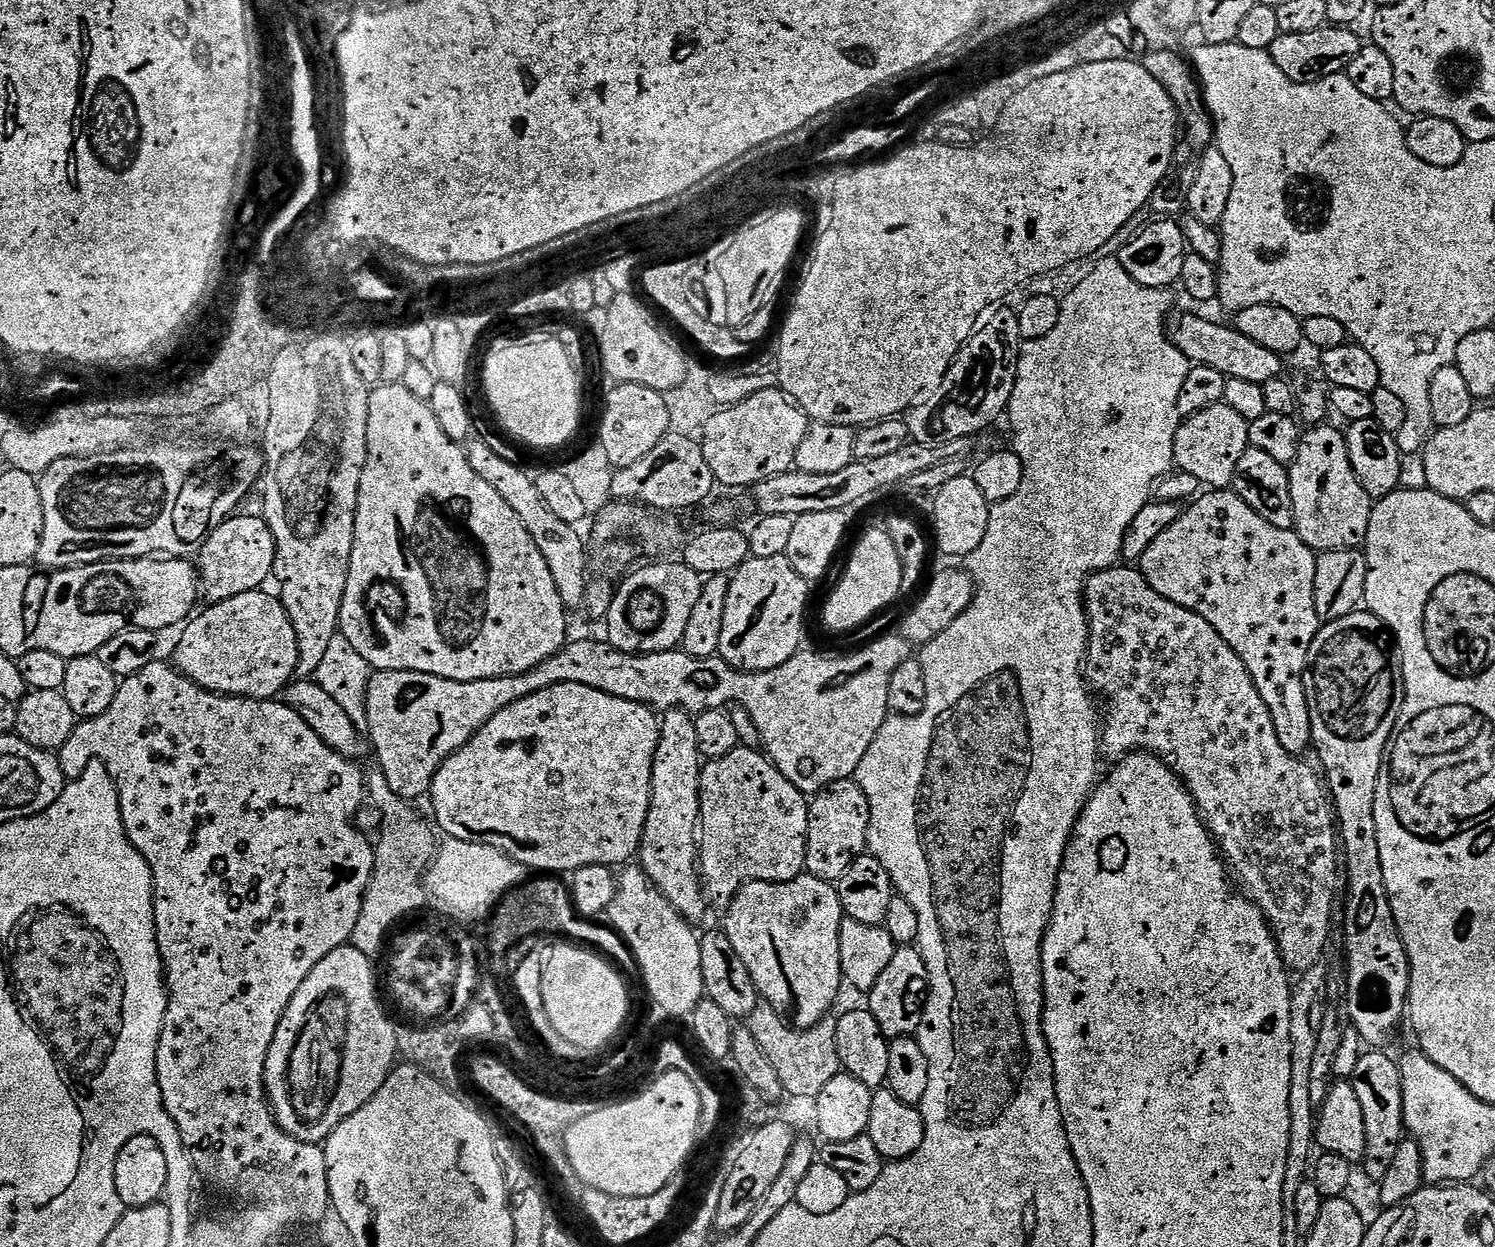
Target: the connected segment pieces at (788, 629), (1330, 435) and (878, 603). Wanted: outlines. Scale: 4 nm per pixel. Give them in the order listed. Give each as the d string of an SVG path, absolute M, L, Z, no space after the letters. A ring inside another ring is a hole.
M787 555L778 558L758 558L752 556L738 571L731 573L728 585L730 586L730 594L726 594L726 615L722 618L722 634L720 635L719 657L725 660L728 665L742 672L765 672L766 670L774 670L778 666L782 666L782 662L786 662L791 656L795 656L801 651L804 640L804 611L808 608L808 588L809 581L803 580L798 574L798 570L794 570L794 566L790 566Z
M1319 423L1301 435L1298 458L1288 468L1296 519L1294 531L1317 554L1359 549L1368 536L1374 507L1374 497L1364 489L1358 474L1354 474L1347 435L1329 424Z
M883 527L872 528L856 544L844 577L824 604L824 624L832 632L852 632L860 628L871 616L876 616L887 604L892 604L901 595L902 566L898 562L898 550L890 542L890 534Z

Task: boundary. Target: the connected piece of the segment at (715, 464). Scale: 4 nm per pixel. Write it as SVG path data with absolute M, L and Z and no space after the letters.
M767 388L758 390L746 398L746 402L738 402L721 407L715 411L705 424L704 436L700 439L702 450L706 454L706 462L710 462L710 470L714 470L717 485L728 488L745 488L751 490L757 484L766 482L783 472L793 471L798 454L798 446L802 438L806 438L810 421L808 415L800 409L792 397L784 393L783 388Z

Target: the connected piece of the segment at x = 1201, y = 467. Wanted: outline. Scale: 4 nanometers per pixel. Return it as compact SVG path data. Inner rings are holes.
M1225 402L1187 417L1174 438L1175 467L1186 474L1194 474L1201 486L1212 490L1227 489L1234 478L1234 470L1238 470L1238 461L1250 447L1248 425L1246 418Z

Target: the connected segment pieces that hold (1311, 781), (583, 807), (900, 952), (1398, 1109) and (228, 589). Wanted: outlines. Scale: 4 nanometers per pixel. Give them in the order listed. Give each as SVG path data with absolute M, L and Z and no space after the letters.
M1113 566L1113 567L1111 567L1111 568L1104 568L1104 569L1102 569L1102 571L1100 571L1100 572L1094 572L1094 573L1092 573L1092 575L1091 575L1091 576L1089 576L1089 577L1088 577L1088 582L1087 582L1087 584L1085 584L1085 585L1084 585L1084 609L1085 609L1085 610L1086 610L1086 614L1087 614L1087 615L1088 615L1088 654L1087 654L1087 656L1085 656L1085 658L1084 658L1084 663L1083 663L1083 665L1082 665L1082 671L1083 671L1083 674L1084 674L1084 679L1085 679L1085 681L1086 681L1086 683L1087 683L1087 685L1088 685L1088 687L1089 687L1089 689L1091 689L1091 691L1092 691L1092 692L1093 692L1093 693L1096 693L1096 694L1099 694L1099 692L1101 692L1101 694L1102 694L1102 695L1104 695L1104 700L1105 700L1105 702L1106 702L1106 703L1108 703L1108 713L1106 713L1106 714L1105 714L1105 713L1103 713L1103 716L1102 716L1102 752L1103 752L1103 755L1105 755L1105 754L1106 754L1106 755L1108 755L1108 756L1116 756L1116 757L1115 757L1115 758L1123 758L1123 757L1125 757L1125 756L1127 756L1127 755L1129 755L1129 754L1131 754L1131 753L1133 753L1133 752L1151 752L1151 753L1152 753L1152 755L1154 755L1154 756L1158 756L1158 757L1161 757L1161 758L1163 758L1163 759L1165 759L1165 760L1167 760L1167 761L1168 761L1168 763L1169 763L1169 764L1171 764L1171 765L1172 765L1172 767L1173 767L1173 768L1175 768L1175 769L1176 769L1176 775L1177 775L1177 776L1179 776L1179 777L1180 777L1180 779L1181 779L1181 780L1183 780L1183 781L1184 781L1184 784L1185 784L1185 785L1186 785L1186 787L1187 787L1187 788L1188 788L1188 792L1189 792L1189 794L1190 794L1190 795L1192 795L1192 800L1193 800L1193 801L1194 801L1194 803L1195 803L1195 804L1196 804L1196 808L1197 808L1197 809L1199 809L1199 811L1200 811L1200 815L1201 815L1201 816L1203 816L1203 817L1204 817L1204 824L1205 824L1205 825L1207 825L1207 827L1208 827L1208 831L1209 831L1209 832L1211 832L1211 834L1212 834L1212 839L1213 839L1213 840L1215 840L1215 842L1216 842L1216 847L1217 847L1217 849L1218 849L1218 851L1219 851L1219 853L1220 853L1220 855L1221 855L1221 856L1223 856L1223 857L1224 857L1224 862L1225 862L1225 865L1226 865L1226 867L1227 867L1227 869L1228 869L1228 871L1229 871L1229 873L1230 873L1230 876L1231 876L1231 879L1232 879L1232 880L1233 880L1233 881L1235 881L1235 883L1236 883L1236 884L1237 884L1237 885L1238 885L1238 888L1239 888L1239 891L1240 891L1240 892L1241 892L1241 893L1243 893L1243 895L1245 895L1245 896L1247 896L1247 897L1248 897L1248 899L1250 899L1250 900L1252 900L1252 901L1253 901L1253 902L1254 902L1254 903L1256 903L1256 905L1257 905L1257 906L1258 906L1258 907L1260 907L1260 909L1261 909L1261 910L1262 910L1262 914L1263 914L1263 915L1264 915L1264 917L1266 917L1266 918L1267 918L1267 919L1268 919L1268 923L1269 923L1269 924L1271 924L1271 926L1272 926L1272 932L1273 932L1273 934L1275 934L1275 935L1276 935L1276 945L1277 945L1277 946L1278 946L1278 950L1279 950L1279 951L1280 951L1280 957L1281 957L1281 958L1282 958L1282 962L1283 962L1283 963L1284 963L1284 966L1285 966L1285 968L1287 968L1287 969L1288 969L1288 971L1289 971L1289 973L1292 973L1292 974L1299 974L1299 973L1301 973L1301 972L1304 972L1304 971L1306 971L1306 970L1308 970L1308 969L1309 969L1309 968L1311 968L1311 967L1312 967L1312 966L1314 966L1314 964L1315 964L1315 963L1316 963L1316 962L1318 962L1318 961L1319 961L1319 960L1322 960L1322 959L1325 959L1325 956L1326 956L1326 953L1324 953L1324 951L1326 951L1326 950L1327 950L1327 948L1328 948L1328 939L1330 939L1330 938L1331 938L1331 936L1332 936L1332 911L1334 911L1334 910L1335 910L1335 908L1336 908L1336 887L1338 887L1338 886L1339 886L1339 884L1340 884L1340 887L1341 887L1341 884L1342 884L1342 864L1341 864L1341 861L1340 861L1340 860L1339 860L1339 859L1338 859L1338 821L1337 821L1337 819L1336 819L1336 817L1335 817L1335 815L1334 815L1334 809L1333 809L1333 807L1332 807L1332 805L1331 805L1331 803L1330 803L1330 796L1329 796L1329 793L1328 793L1328 792L1327 792L1327 791L1326 791L1326 784L1325 784L1325 781L1324 781L1324 780L1323 780L1323 779L1322 779L1322 776L1321 776L1321 773L1320 773L1320 772L1319 772L1319 771L1317 771L1317 772L1315 772L1315 770L1314 770L1314 769L1312 769L1312 768L1311 768L1311 766L1310 766L1310 765L1308 765L1308 764L1307 764L1307 762L1306 762L1306 761L1307 761L1307 759L1304 759L1304 758L1301 758L1301 757L1299 757L1299 756L1295 756L1295 755L1294 755L1294 754L1290 754L1290 750L1286 750L1286 746L1282 746L1282 742L1278 742L1278 730L1274 730L1274 718L1273 718L1273 717L1272 717L1272 715L1271 715L1271 714L1270 714L1270 710L1269 710L1269 709L1268 709L1268 707L1267 707L1267 706L1266 706L1266 702L1262 702L1262 694L1258 694L1258 686L1254 686L1254 678L1250 678L1250 670L1246 670L1246 666L1245 666L1245 665L1244 665L1244 663L1243 663L1243 662L1242 662L1242 658L1238 658L1238 654L1234 654L1234 650L1233 650L1233 649L1232 649L1232 647L1230 647L1230 645L1229 645L1229 644L1228 644L1228 643L1227 643L1227 642L1226 642L1226 638L1222 638L1222 634L1218 634L1218 630L1214 630L1214 626L1210 626L1210 622L1206 622L1206 618L1202 618L1202 617L1201 617L1201 616L1199 616L1199 615L1198 615L1198 614L1194 614L1194 610L1186 610L1186 606L1178 606L1178 602L1170 602L1170 598L1162 598L1162 594L1158 594L1158 590L1154 590L1154 586L1150 586L1150 582L1146 582L1146 578L1145 578L1145 577L1144 577L1144 575L1142 575L1142 573L1141 573L1141 572L1140 572L1140 569L1139 569L1139 567L1136 567L1136 566L1124 566L1124 567L1128 567L1128 568L1120 568L1120 567L1121 567L1121 566Z
M559 684L546 690L538 690L510 706L506 710L498 710L478 734L466 746L462 746L434 774L430 801L432 812L436 815L434 824L445 837L462 842L478 842L486 846L494 846L502 854L506 854L514 862L523 864L525 869L537 868L540 874L571 874L582 866L624 866L628 860L640 851L642 834L646 826L646 814L650 810L650 794L652 793L652 767L654 754L658 750L661 717L651 708L638 702L630 702L626 698L614 698L614 694L602 694L602 690L594 690L594 686L578 686L577 684Z
M897 947L894 958L890 958L890 966L882 973L882 978L872 987L866 996L866 1007L874 1014L878 1026L882 1026L882 1034L889 1041L899 1036L915 1036L924 1017L924 1006L928 1003L928 971L919 947Z
M1384 1050L1365 1051L1350 1081L1362 1106L1362 1119L1366 1121L1366 1154L1362 1169L1372 1182L1386 1178L1386 1170L1390 1170L1390 1165L1397 1157L1398 1146L1406 1138L1402 1074L1399 1063L1391 1060L1386 1053Z
M233 514L209 534L198 553L198 584L208 604L221 604L226 598L263 589L273 579L276 543L263 515Z

